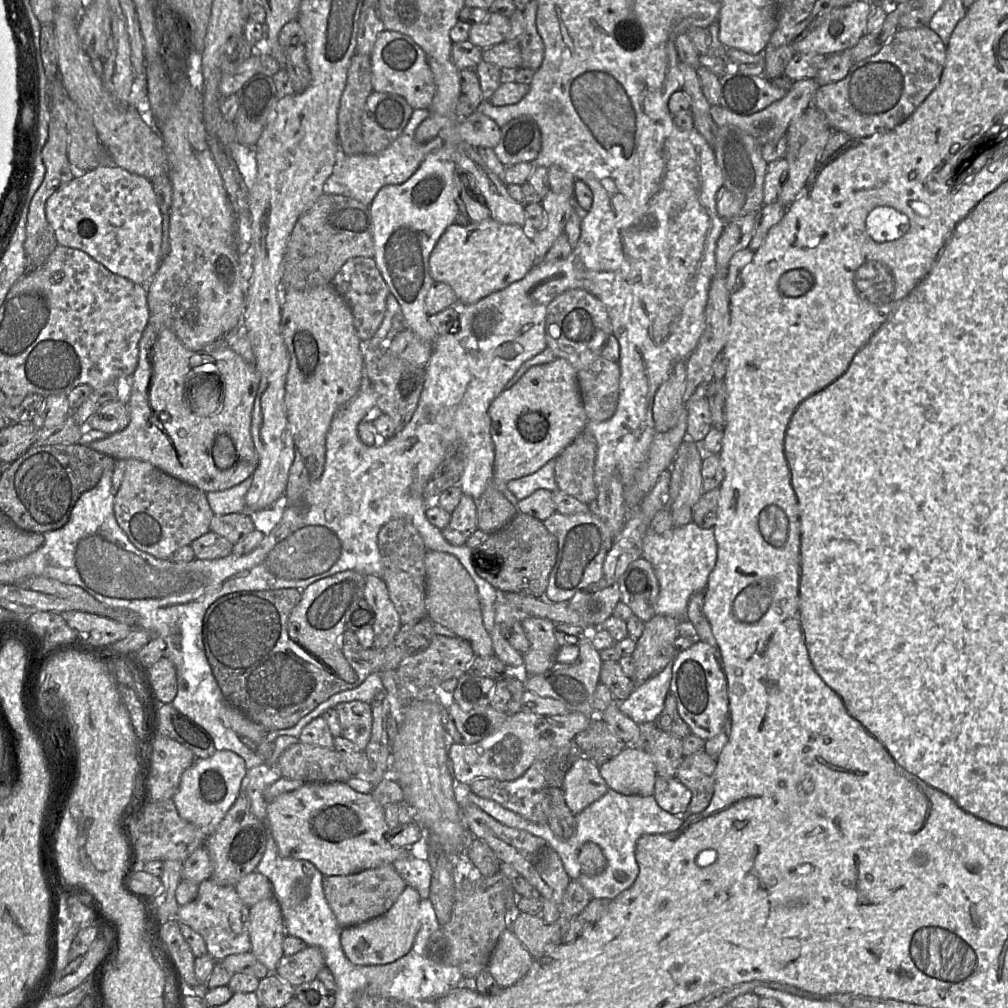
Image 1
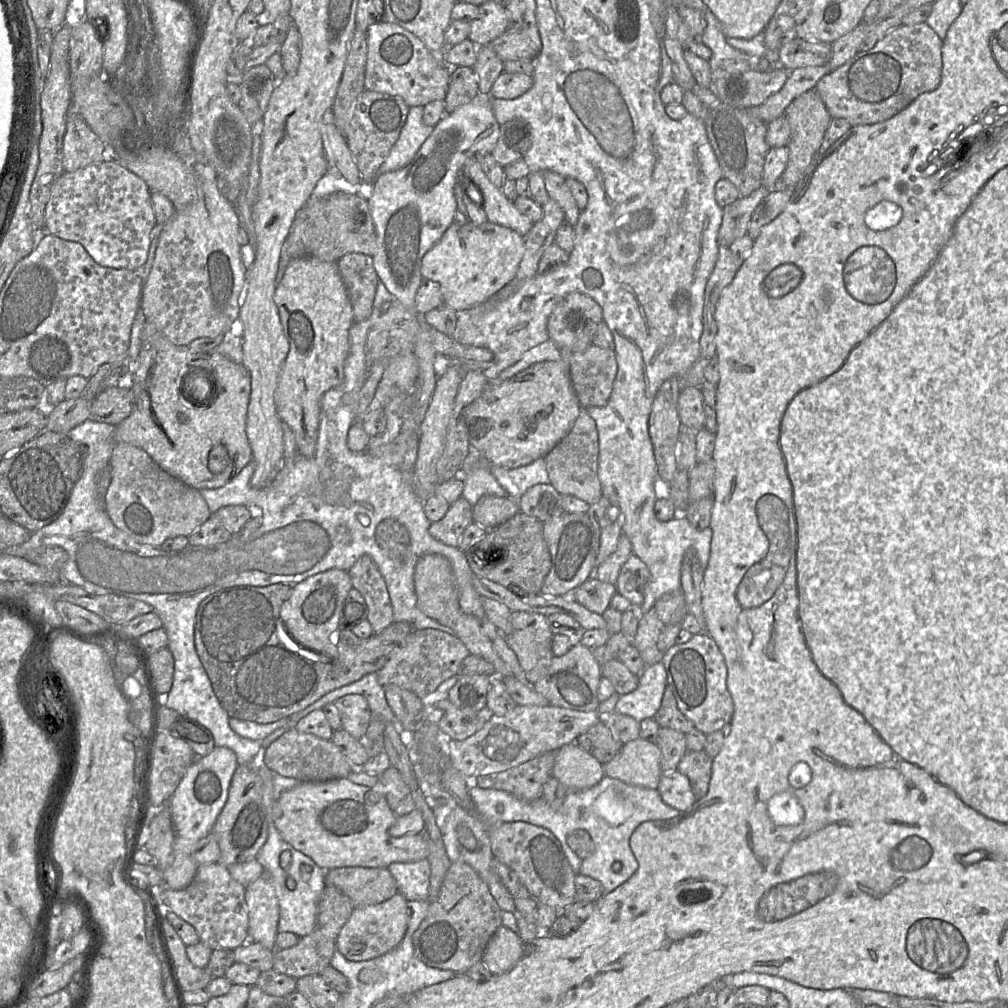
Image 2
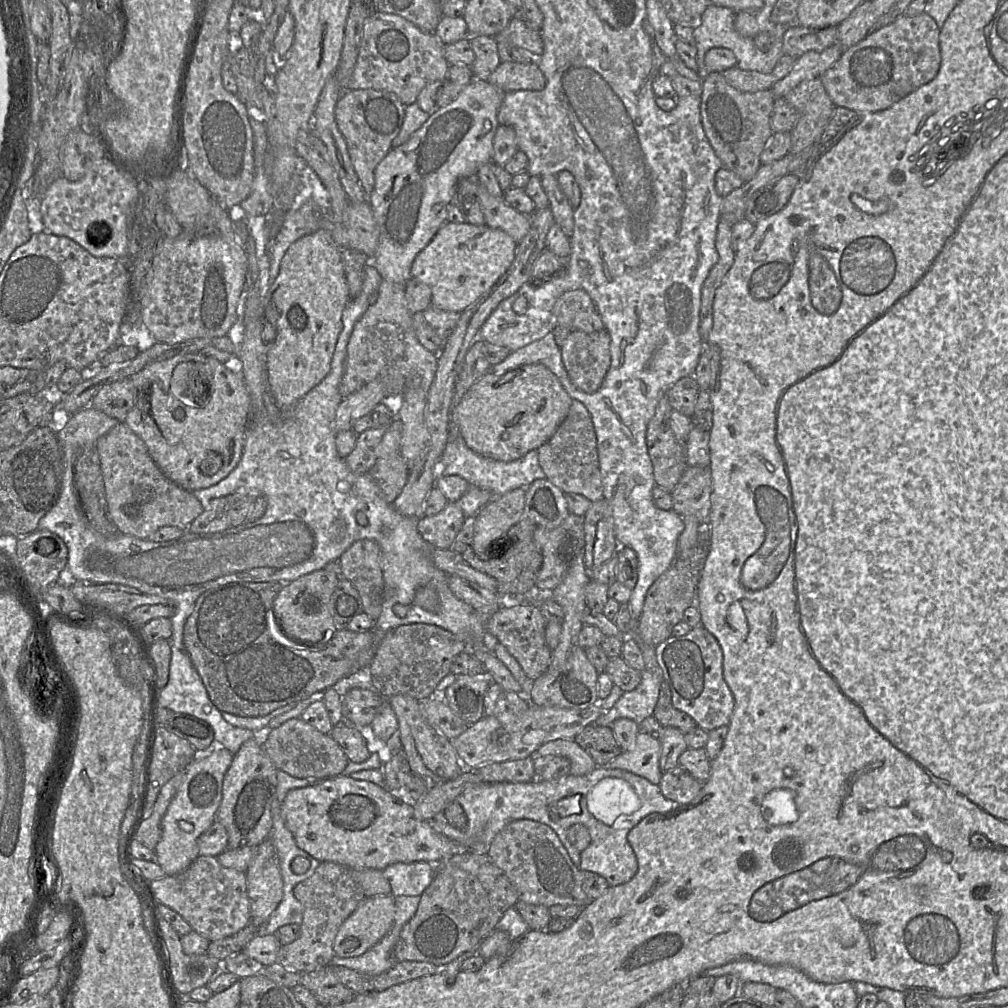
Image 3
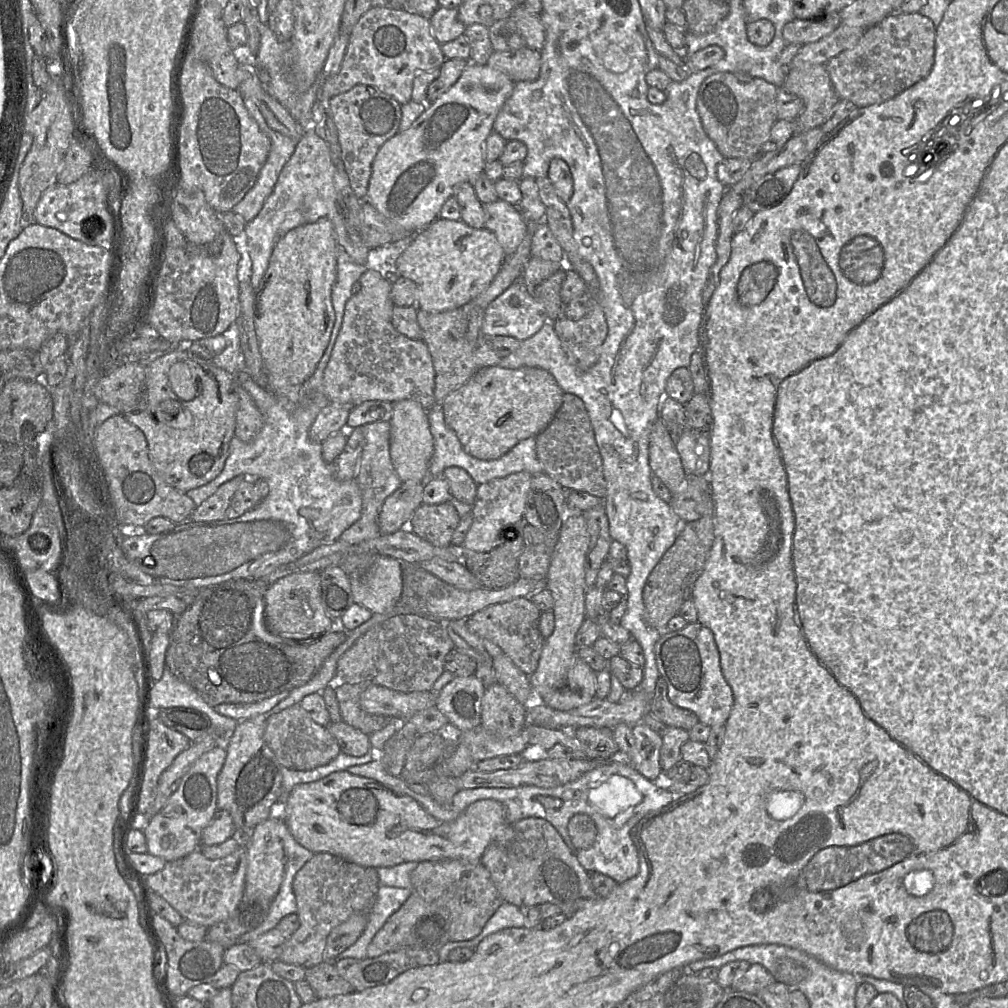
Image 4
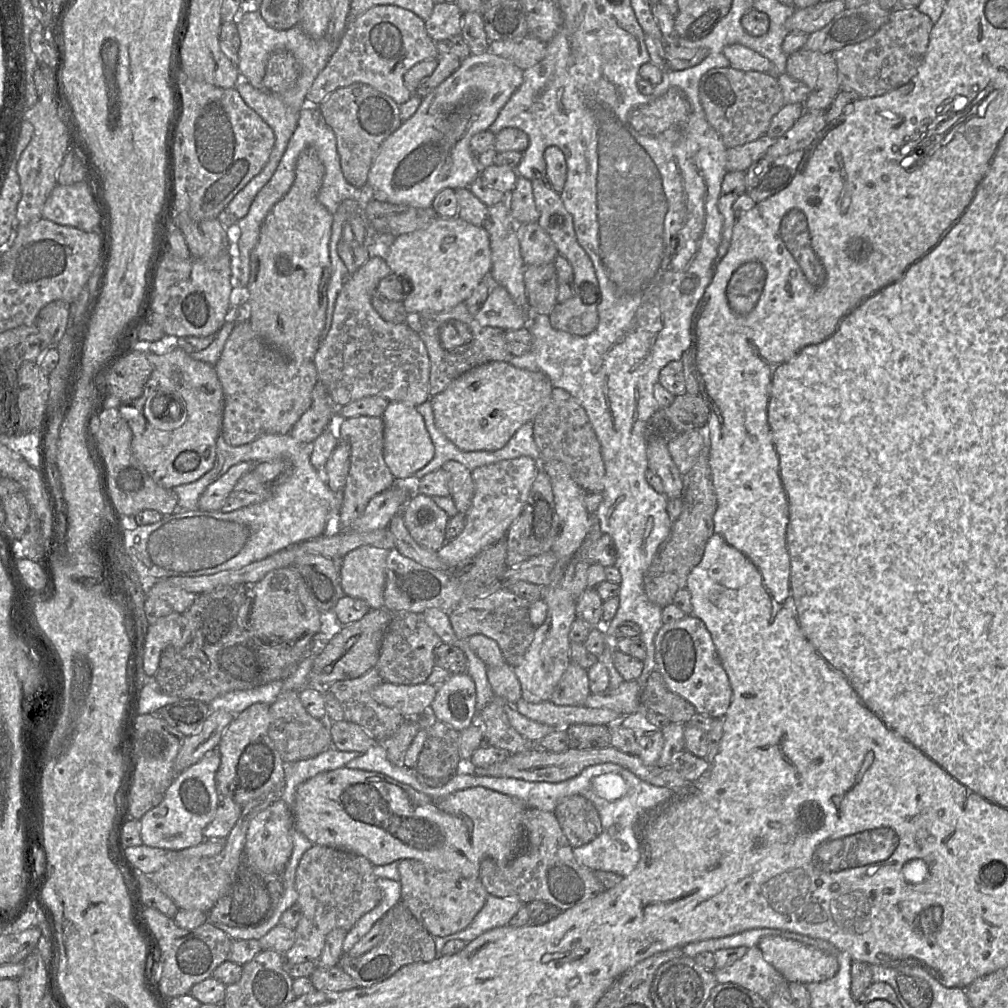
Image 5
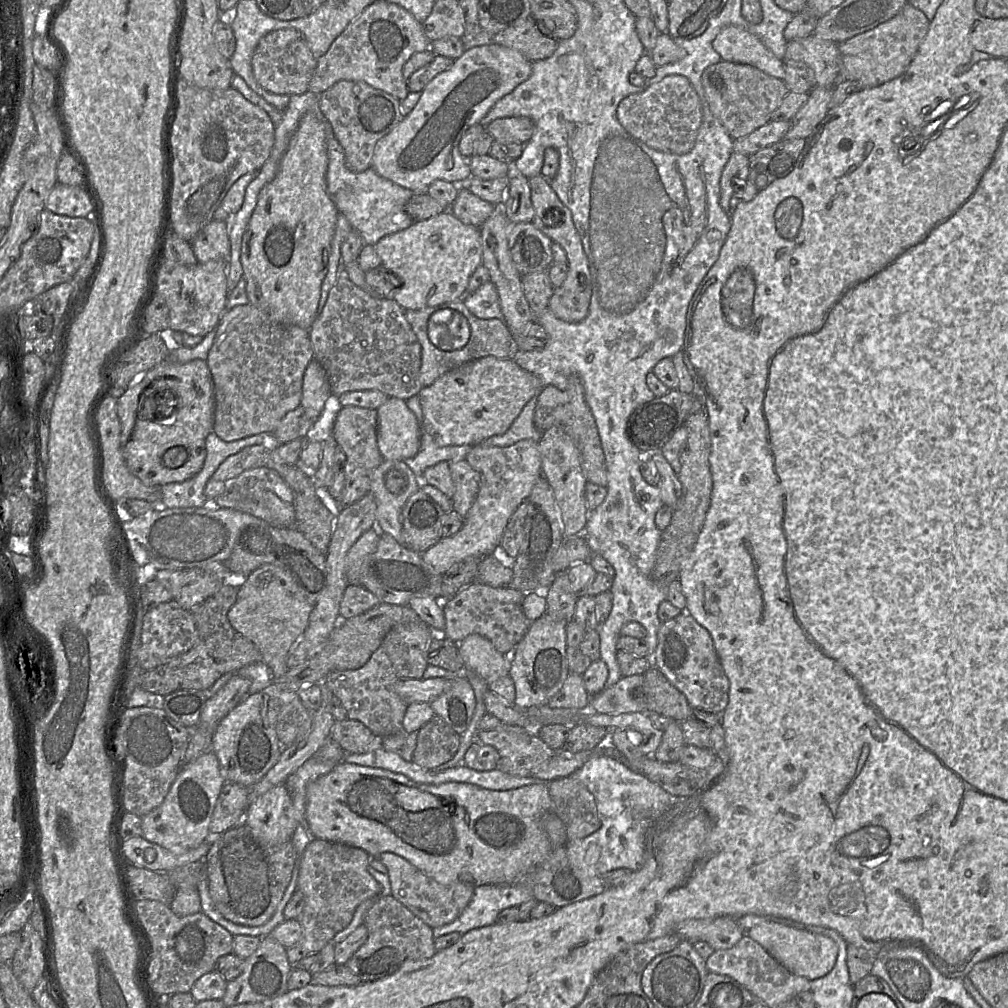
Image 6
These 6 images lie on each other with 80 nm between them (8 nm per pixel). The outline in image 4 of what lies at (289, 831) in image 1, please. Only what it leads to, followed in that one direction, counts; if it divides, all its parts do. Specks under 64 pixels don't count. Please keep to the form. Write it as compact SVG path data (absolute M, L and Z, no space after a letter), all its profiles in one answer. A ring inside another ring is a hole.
M348 771L334 772L318 781L296 785L284 804L278 813L300 845L314 854L330 853L365 868L450 859L477 864L490 843L509 842L514 836L513 824L506 819L506 809L497 800L475 801L456 819L440 821L414 798L398 794L374 779L356 776Z

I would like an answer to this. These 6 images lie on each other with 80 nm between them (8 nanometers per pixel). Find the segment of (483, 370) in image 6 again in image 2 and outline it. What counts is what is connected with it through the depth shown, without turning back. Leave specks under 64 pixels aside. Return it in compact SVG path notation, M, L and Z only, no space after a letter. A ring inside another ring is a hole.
M567 358L553 362L539 362L531 365L508 380L489 381L481 395L465 409L465 421L469 432L469 442L472 449L477 450L491 465L514 469L531 464L537 459L544 458L571 430L583 407L581 406L571 383L570 368Z

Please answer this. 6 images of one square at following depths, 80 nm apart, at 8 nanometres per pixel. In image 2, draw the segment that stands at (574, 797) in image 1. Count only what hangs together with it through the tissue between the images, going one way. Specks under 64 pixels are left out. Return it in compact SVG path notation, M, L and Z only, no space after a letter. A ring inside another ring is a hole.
M575 742L563 745L553 754L553 776L567 791L591 788L604 777L603 766Z

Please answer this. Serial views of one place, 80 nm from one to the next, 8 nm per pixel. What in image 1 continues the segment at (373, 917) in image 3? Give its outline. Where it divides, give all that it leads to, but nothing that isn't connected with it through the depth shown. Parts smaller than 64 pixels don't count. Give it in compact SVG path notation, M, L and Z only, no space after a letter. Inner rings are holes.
M407 886L383 915L356 926L343 928L340 942L347 959L356 965L381 965L392 963L406 955L413 947L420 929L420 900L417 890Z

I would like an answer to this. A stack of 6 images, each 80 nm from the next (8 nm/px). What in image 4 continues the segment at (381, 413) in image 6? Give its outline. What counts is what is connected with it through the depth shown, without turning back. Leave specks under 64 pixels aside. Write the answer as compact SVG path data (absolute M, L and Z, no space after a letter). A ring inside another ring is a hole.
M411 399L393 403L393 414L390 419L390 456L399 478L402 482L409 480L421 481L427 476L433 451L434 439L430 431L427 409Z

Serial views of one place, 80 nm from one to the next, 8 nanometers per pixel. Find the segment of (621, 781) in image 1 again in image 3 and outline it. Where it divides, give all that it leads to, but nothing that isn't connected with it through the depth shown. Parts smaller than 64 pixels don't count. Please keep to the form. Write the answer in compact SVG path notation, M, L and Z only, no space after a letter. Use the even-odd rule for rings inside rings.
M639 731L632 748L622 751L618 756L603 767L626 770L647 779L653 784L659 785L663 775L663 771L660 767L660 752L660 740L648 733Z

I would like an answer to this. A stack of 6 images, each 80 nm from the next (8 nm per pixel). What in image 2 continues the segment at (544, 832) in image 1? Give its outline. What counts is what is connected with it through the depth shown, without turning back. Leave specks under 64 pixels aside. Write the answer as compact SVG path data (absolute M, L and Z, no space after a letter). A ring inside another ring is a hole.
M605 775L591 788L567 791L559 807L551 806L543 797L526 801L502 790L484 789L472 783L469 787L469 795L474 802L475 811L473 813L466 811L467 817L461 821L461 824L472 831L477 840L477 847L469 851L460 844L460 861L472 867L488 885L490 893L502 910L501 925L515 933L518 932L518 926L513 897L491 868L493 854L488 835L489 826L522 821L548 829L560 842L574 873L599 881L603 887L603 894L607 894L630 879L638 869L638 862L629 844L633 831L645 821L669 820L681 814L662 800L657 789L627 784ZM576 829L587 831L594 844L593 853L583 860L576 855L567 842L568 835Z

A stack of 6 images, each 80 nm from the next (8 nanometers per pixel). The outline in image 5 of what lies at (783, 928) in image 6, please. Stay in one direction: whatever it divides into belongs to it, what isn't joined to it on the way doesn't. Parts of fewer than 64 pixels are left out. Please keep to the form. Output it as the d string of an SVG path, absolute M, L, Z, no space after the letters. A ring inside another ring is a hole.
M766 936L757 945L767 962L769 962L789 983L813 983L832 978L839 969L836 956L792 939L780 936Z

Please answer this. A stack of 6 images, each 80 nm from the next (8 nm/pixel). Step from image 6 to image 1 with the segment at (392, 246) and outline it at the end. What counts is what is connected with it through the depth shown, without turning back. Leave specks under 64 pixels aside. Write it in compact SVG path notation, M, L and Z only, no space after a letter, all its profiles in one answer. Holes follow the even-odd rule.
M491 218L467 226L451 224L438 240L429 257L430 276L434 282L448 284L453 289L460 306L474 304L506 288L525 277L535 265L536 253L531 233L523 227L502 224Z

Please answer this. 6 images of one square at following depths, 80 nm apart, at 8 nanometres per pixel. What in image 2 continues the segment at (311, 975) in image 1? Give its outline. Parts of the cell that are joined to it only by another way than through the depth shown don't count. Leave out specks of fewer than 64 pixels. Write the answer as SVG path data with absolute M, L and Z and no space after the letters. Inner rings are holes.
M325 885L318 903L317 922L313 931L301 937L299 942L287 949L275 949L272 969L295 979L319 974L330 966L330 961L336 949L336 939L339 931L349 919L354 906L350 899L335 886Z

